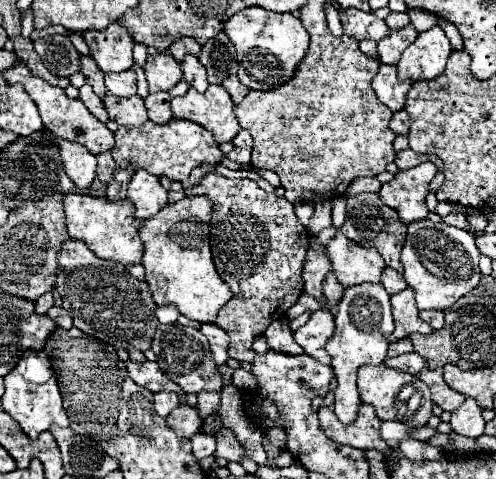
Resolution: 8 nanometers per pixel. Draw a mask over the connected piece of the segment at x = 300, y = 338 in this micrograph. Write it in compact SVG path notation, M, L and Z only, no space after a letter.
M317 310L309 316L309 320L295 332L295 340L299 346L303 346L303 350L317 358L323 364L331 362L331 356L325 352L325 344L329 340L329 336L335 330L335 318L331 312L327 310Z

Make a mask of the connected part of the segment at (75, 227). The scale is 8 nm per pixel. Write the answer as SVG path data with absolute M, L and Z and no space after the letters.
M67 194L63 200L65 216L67 216L67 232L73 240L83 240L91 252L95 252L103 260L115 260L121 264L135 264L141 262L143 244L139 240L139 226L141 222L133 216L135 208L129 198L125 200L107 200L97 196L81 196L81 194Z

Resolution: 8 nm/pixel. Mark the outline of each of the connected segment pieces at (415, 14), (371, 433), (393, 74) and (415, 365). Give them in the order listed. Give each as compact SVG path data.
M409 8L407 14L409 14L411 24L415 26L417 32L425 32L425 30L429 30L429 28L433 28L437 24L437 18L433 14L429 14L429 12L421 12L421 10Z
M361 404L359 414L357 414L355 422L351 422L351 424L339 422L333 408L329 408L329 406L321 406L317 414L321 420L321 426L335 442L347 444L351 448L361 448L361 450L375 448L375 450L383 452L385 456L389 456L389 446L385 444L385 440L379 438L379 432L377 432L377 428L381 426L381 420L375 414L373 406Z
M387 64L379 66L379 72L375 74L371 84L373 84L377 98L385 106L389 106L393 112L403 108L405 94L411 88L411 80L399 80L397 78L397 66L387 66Z
M409 352L409 354L399 354L395 358L385 358L385 366L389 368L399 368L403 372L409 372L409 374L417 374L421 368L427 366L427 360L421 358L417 352Z

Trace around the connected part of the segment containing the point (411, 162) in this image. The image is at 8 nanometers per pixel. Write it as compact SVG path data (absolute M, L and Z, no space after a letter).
M407 148L407 150L397 152L395 164L397 164L399 170L407 170L407 168L413 168L413 166L429 160L429 158L431 158L431 154L419 154L419 152L413 152L411 148Z

